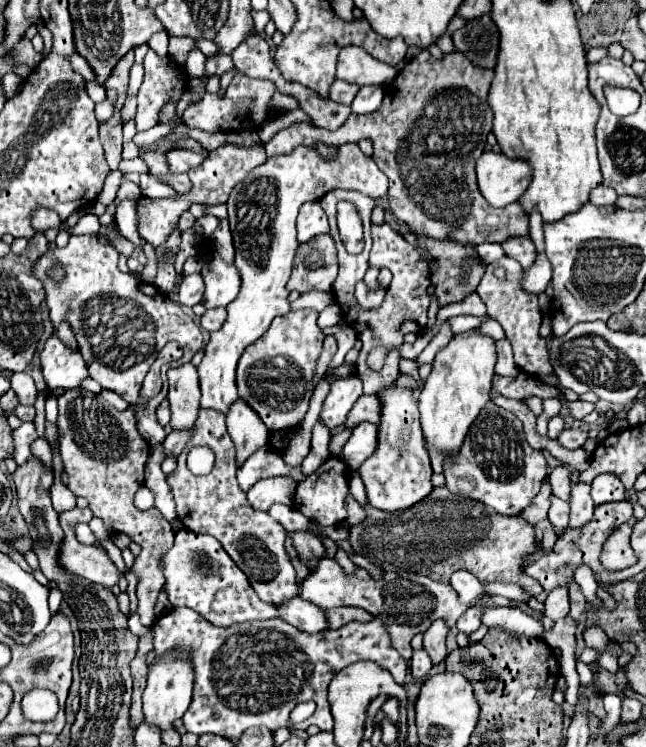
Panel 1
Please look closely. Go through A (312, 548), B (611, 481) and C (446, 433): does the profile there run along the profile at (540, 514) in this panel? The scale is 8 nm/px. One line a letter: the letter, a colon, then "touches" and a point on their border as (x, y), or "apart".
A: apart
B: apart
C: apart

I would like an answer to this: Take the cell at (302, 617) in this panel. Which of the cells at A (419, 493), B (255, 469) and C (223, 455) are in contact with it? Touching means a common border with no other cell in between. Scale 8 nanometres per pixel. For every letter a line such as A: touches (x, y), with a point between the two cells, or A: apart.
A: apart
B: apart
C: touches (288, 600)

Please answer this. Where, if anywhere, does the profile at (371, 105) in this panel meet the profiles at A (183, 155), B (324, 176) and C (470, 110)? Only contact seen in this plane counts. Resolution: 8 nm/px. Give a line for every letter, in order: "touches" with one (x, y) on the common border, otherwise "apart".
A: apart
B: apart
C: touches (373, 110)

